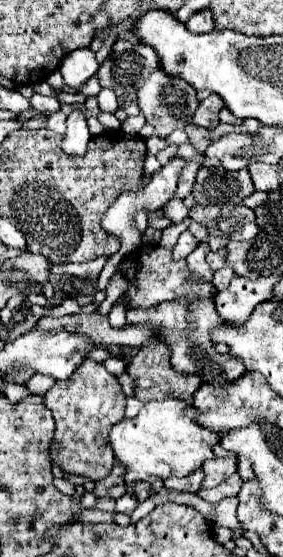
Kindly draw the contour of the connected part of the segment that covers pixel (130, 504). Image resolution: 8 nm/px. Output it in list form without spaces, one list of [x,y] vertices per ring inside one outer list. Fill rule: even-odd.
[[[123,494],[116,500],[115,512],[130,515],[137,506],[137,498],[131,494]]]

